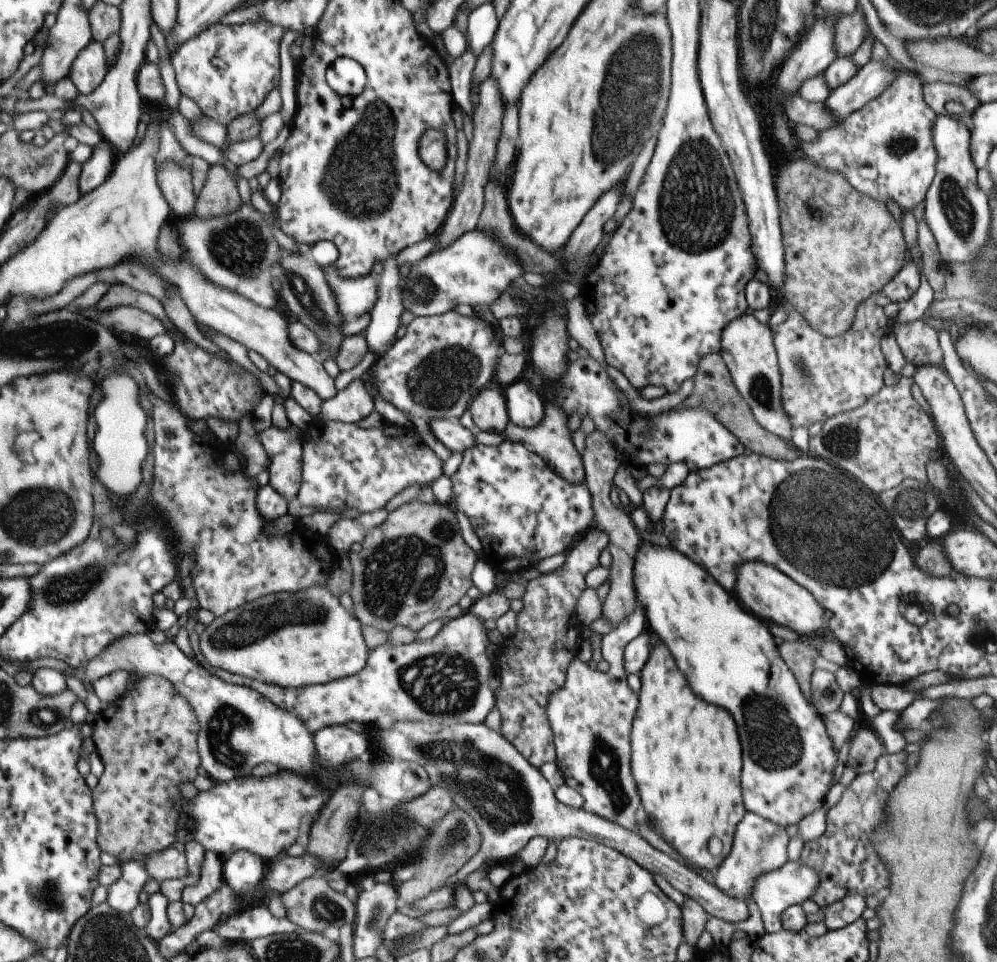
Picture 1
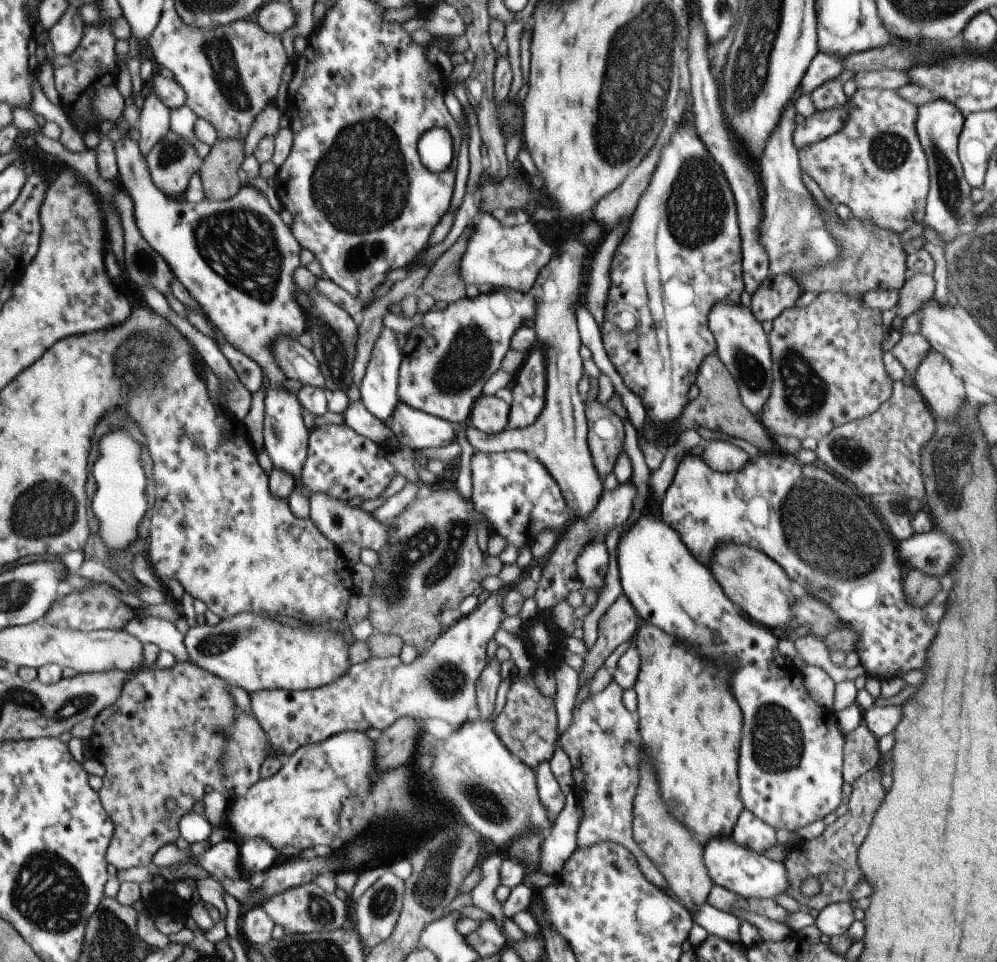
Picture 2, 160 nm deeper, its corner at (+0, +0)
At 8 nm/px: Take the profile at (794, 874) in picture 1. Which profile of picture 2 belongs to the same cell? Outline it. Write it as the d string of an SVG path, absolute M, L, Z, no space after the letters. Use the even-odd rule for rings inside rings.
M713 838L702 846L703 866L712 885L721 886L735 895L747 898L773 900L779 893L789 888L787 870L782 862L773 862L762 854L757 854L749 848L733 844L731 838Z

